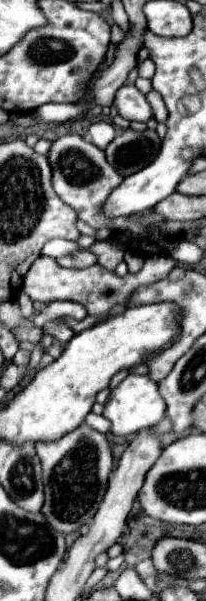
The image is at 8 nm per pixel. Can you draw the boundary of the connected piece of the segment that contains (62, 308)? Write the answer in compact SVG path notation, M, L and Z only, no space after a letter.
M54 301L45 305L45 309L34 316L33 323L35 326L42 328L46 322L57 319L57 317L73 317L77 321L87 317L87 311L83 305L75 303L75 301Z

